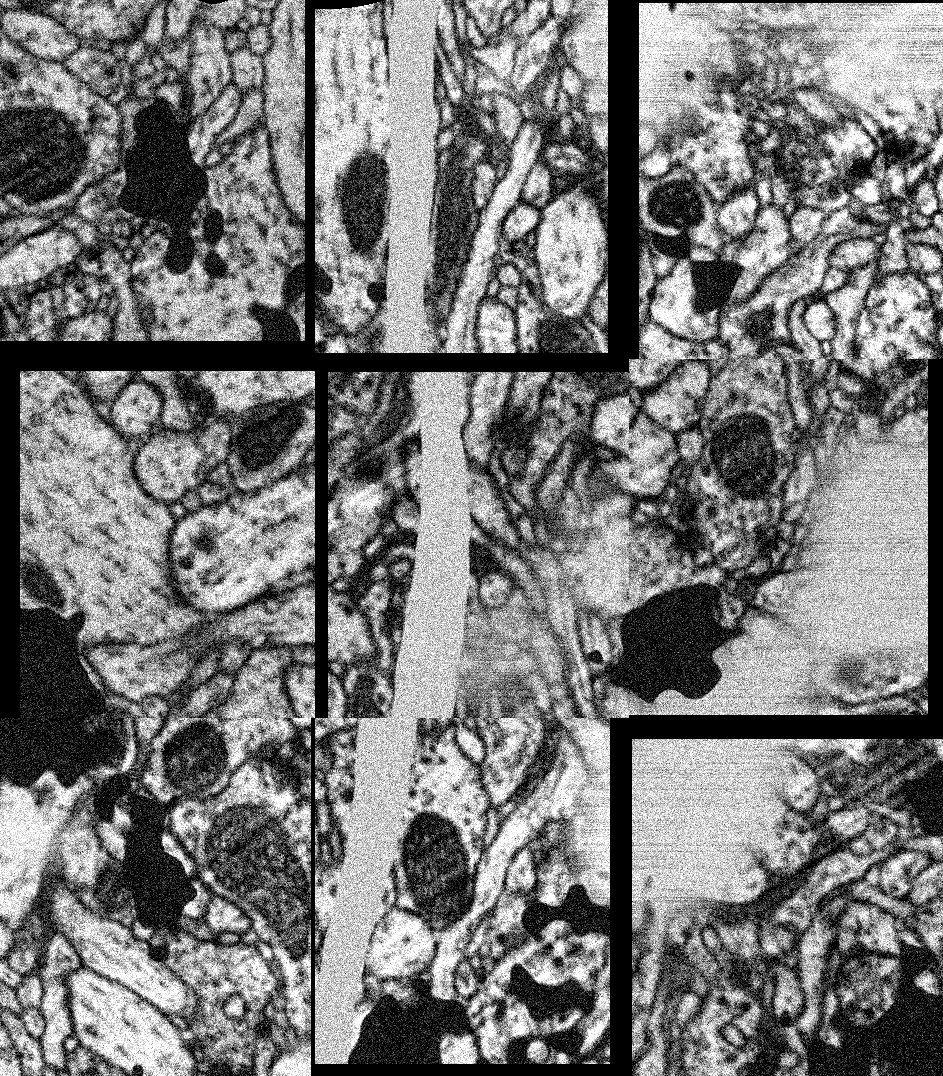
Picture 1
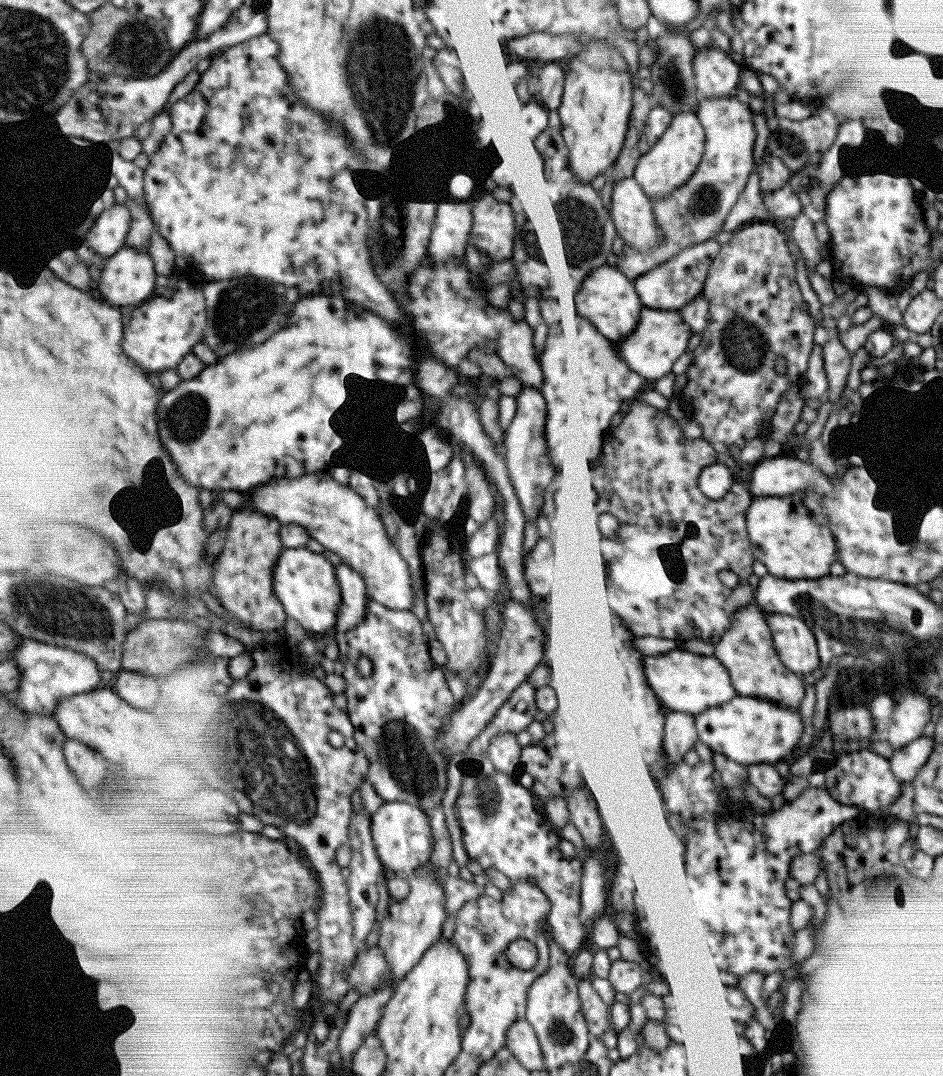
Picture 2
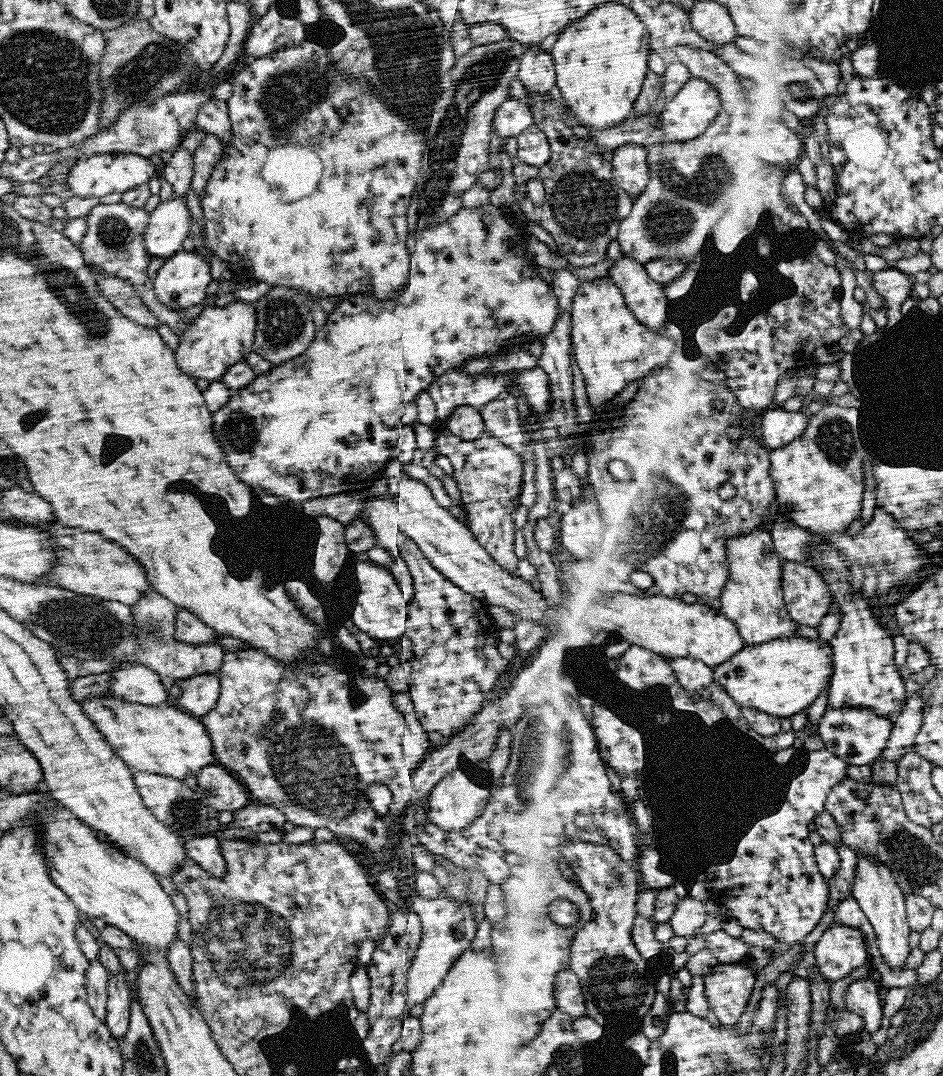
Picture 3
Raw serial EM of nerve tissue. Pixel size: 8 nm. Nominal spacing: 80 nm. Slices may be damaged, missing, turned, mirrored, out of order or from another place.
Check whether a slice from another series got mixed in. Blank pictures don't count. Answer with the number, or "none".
none

